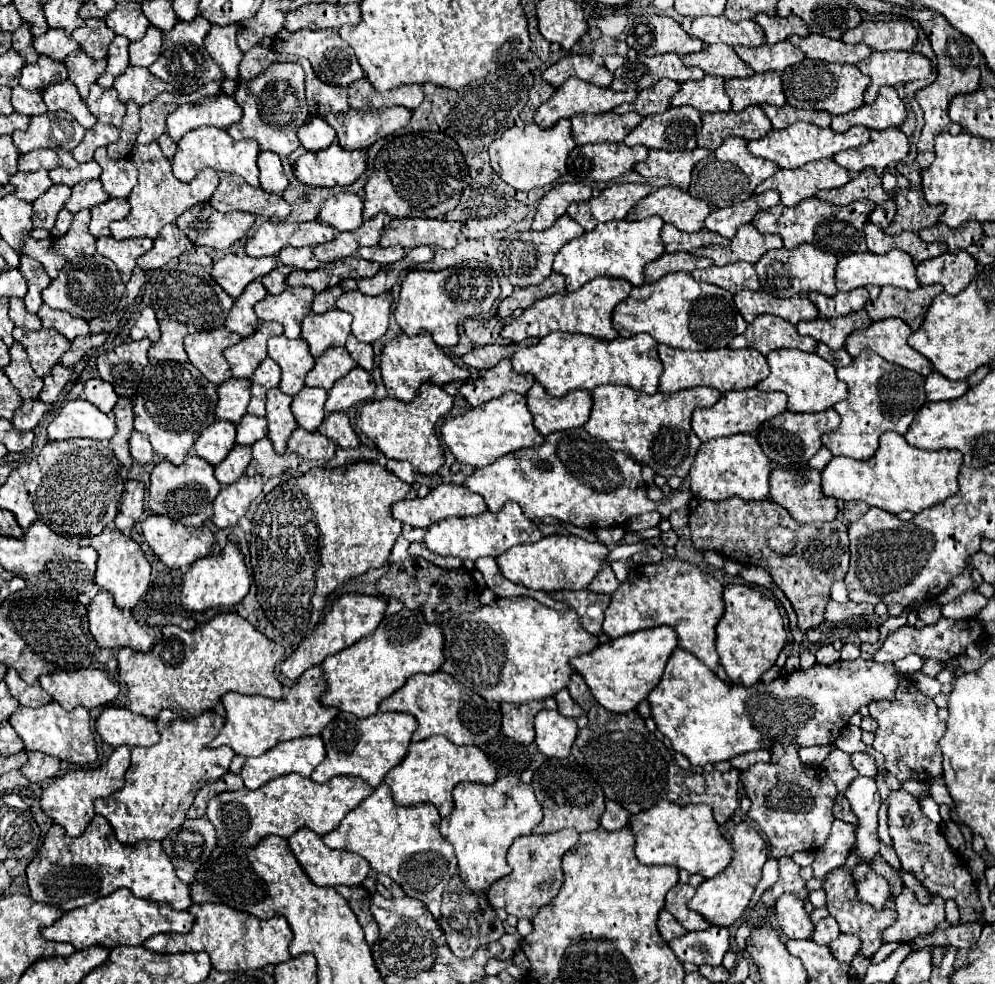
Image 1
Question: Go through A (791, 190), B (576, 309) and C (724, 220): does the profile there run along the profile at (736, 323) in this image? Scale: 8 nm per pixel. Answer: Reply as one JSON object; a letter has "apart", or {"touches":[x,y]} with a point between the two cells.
{"A":"apart","B":{"touches":[616,306]},"C":"apart"}

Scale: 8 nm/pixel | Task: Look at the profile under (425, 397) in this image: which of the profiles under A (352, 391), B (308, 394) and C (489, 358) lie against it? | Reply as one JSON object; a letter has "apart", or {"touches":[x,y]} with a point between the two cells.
{"A":{"touches":[367,401]},"B":"apart","C":"apart"}

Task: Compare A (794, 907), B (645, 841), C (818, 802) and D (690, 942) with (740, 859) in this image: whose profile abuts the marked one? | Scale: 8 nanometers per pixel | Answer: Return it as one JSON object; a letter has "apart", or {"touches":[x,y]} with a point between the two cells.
{"A":"apart","B":{"touches":[730,860]},"C":{"touches":[764,838]},"D":{"touches":[719,926]}}

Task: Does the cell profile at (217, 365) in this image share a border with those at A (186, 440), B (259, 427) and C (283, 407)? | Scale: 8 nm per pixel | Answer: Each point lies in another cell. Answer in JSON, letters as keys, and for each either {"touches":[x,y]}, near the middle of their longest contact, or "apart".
{"A":{"touches":[201,373]},"B":"apart","C":"apart"}

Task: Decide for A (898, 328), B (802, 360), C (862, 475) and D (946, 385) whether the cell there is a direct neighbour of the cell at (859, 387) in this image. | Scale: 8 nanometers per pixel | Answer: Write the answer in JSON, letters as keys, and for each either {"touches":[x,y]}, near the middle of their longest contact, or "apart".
{"A":{"touches":[891,362]},"B":{"touches":[846,385]},"C":{"touches":[874,452]},"D":{"touches":[924,389]}}

